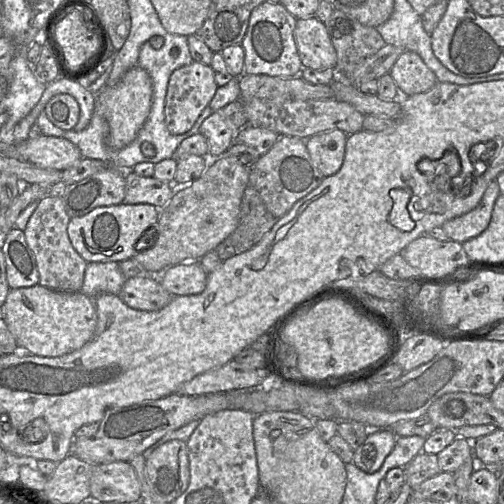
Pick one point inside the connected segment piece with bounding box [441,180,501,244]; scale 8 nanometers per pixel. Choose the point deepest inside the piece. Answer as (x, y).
(470, 225)

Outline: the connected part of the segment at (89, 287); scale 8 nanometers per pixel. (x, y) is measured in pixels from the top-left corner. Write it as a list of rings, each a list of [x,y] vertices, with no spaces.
[[[88,262],[80,291],[93,300],[100,293],[119,295],[126,279],[117,262]]]

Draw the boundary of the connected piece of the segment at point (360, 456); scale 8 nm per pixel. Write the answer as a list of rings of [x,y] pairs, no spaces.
[[[370,429],[364,443],[354,451],[353,463],[365,473],[375,473],[393,450],[396,438],[390,429]]]

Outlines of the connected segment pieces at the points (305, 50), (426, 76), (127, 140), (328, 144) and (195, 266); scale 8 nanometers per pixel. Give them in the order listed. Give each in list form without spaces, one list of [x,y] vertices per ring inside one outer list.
[[[316,16],[296,20],[294,38],[303,68],[335,68],[337,55],[325,24]]]
[[[404,51],[396,60],[389,74],[401,97],[409,97],[429,91],[437,83],[432,70],[415,52]]]
[[[139,66],[128,70],[121,80],[113,86],[106,86],[95,94],[95,110],[103,114],[109,125],[107,145],[122,149],[129,145],[148,118],[152,104],[152,80]]]
[[[332,130],[303,139],[313,163],[324,177],[336,174],[342,167],[347,137],[340,130]]]
[[[198,262],[174,265],[159,274],[162,287],[174,296],[200,294],[207,284],[208,274]]]

